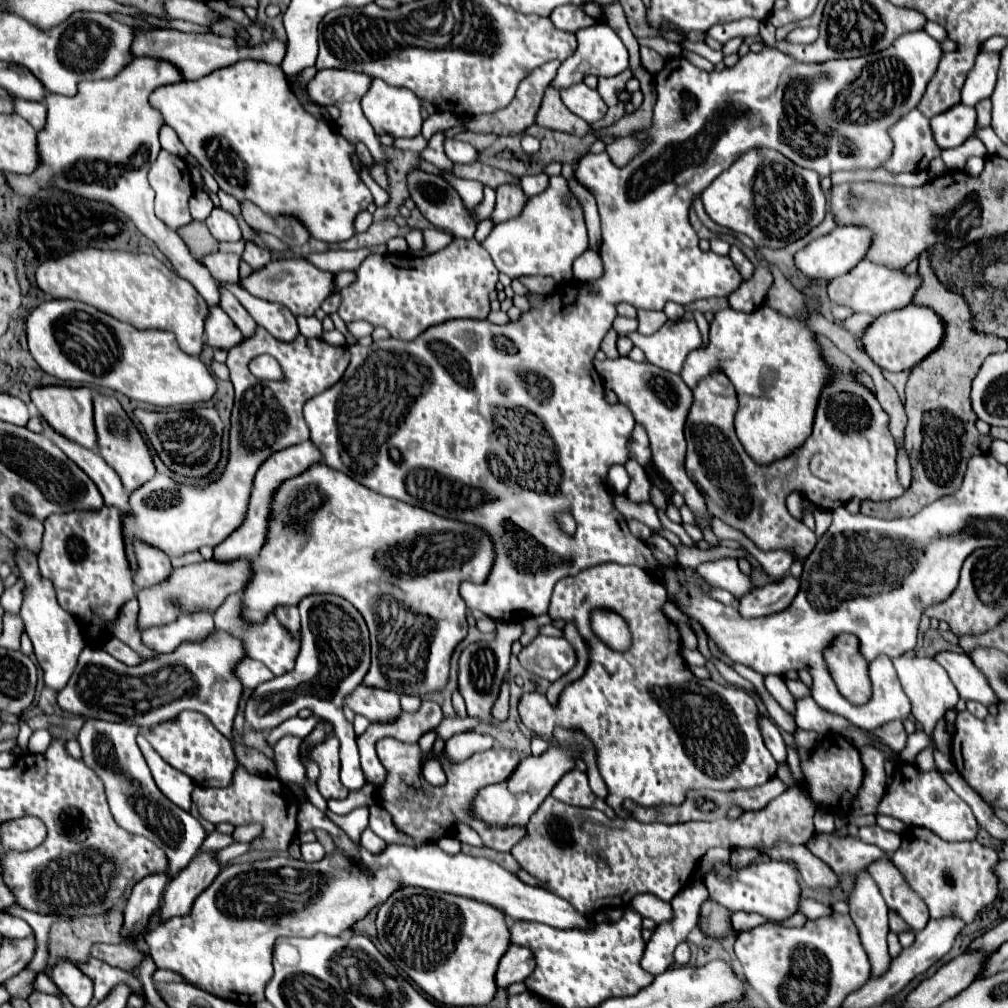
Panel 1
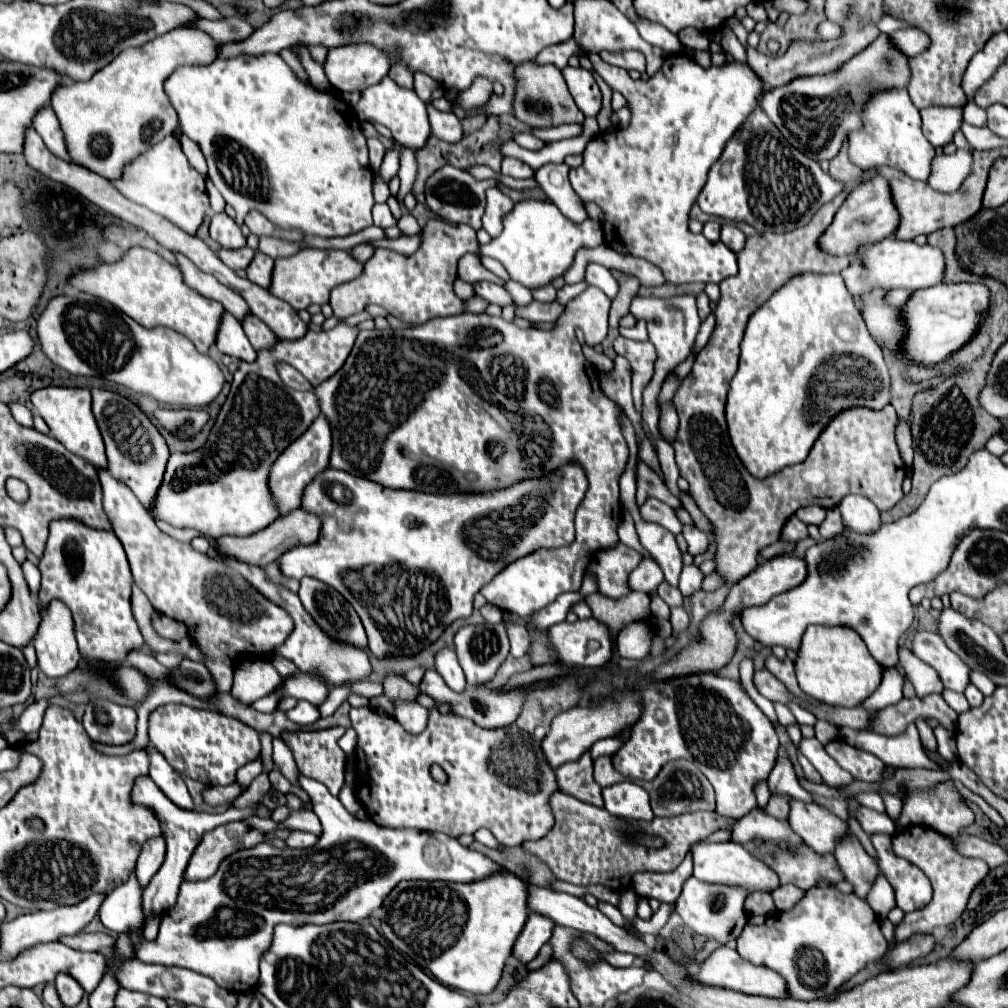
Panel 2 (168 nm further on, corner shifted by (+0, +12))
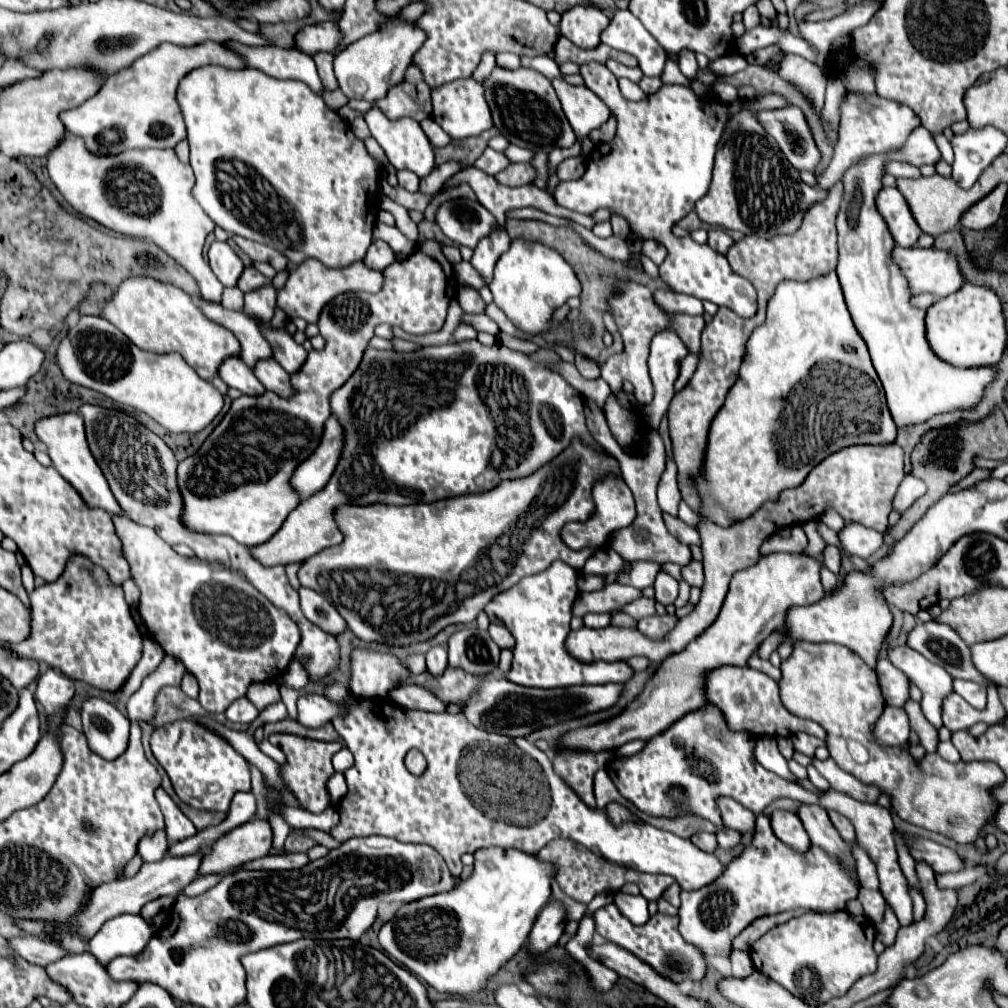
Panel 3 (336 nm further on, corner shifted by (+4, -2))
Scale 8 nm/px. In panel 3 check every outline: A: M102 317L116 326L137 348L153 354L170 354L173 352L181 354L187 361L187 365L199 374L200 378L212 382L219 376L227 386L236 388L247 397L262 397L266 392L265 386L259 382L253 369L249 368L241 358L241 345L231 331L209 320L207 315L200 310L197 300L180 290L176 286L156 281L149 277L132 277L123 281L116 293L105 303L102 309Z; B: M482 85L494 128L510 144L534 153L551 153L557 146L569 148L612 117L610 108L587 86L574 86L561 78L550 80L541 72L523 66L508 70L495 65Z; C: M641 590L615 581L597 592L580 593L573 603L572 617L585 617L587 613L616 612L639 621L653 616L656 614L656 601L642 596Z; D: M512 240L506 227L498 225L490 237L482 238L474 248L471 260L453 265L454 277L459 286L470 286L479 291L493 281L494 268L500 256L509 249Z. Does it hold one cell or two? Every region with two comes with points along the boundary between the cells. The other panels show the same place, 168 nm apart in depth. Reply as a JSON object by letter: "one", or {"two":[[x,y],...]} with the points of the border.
{"A":{"two":[[239,357],[228,357],[218,367],[218,375]]},"B":{"two":[[551,80],[552,88],[556,93],[562,112],[577,138]]},"C":{"two":[[641,595],[626,602],[614,611]]},"D":{"two":[[469,261],[478,273],[486,285]]}}

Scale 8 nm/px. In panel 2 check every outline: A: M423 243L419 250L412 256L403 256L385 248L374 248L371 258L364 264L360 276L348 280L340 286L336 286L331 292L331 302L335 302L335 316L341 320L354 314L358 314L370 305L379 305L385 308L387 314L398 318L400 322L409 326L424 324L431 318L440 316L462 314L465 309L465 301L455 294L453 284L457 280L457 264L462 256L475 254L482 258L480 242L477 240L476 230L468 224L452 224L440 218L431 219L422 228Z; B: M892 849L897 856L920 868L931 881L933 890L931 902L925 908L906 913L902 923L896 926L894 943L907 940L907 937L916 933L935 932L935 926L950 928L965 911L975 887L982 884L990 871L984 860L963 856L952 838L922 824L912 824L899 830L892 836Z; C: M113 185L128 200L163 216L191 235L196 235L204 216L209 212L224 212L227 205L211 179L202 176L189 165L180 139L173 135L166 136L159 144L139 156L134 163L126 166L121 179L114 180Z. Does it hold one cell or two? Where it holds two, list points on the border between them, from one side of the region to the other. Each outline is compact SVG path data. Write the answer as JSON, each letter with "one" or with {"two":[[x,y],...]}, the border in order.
{"A":"one","B":"one","C":{"two":[[206,177],[204,189],[209,200],[210,211]]}}

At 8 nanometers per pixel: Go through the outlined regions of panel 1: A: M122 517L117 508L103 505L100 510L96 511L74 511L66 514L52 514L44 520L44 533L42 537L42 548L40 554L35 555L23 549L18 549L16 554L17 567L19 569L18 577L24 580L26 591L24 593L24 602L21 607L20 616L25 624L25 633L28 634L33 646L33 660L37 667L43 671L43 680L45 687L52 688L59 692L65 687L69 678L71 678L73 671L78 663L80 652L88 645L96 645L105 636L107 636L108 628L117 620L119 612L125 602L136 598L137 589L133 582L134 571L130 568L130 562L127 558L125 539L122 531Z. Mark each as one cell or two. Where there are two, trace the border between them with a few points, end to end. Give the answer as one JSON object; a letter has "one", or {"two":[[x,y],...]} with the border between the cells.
{"A":{"two":[[38,555],[38,573],[50,581],[56,601],[79,624],[80,634],[87,643]]}}

